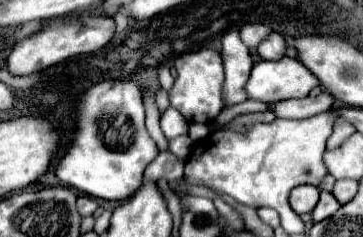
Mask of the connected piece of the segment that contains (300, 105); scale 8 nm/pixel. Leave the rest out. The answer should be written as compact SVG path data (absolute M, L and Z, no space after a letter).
M320 93L320 95L308 95L304 99L290 99L290 101L280 101L278 105L270 105L270 109L276 113L276 117L286 117L286 119L306 119L312 115L318 115L322 111L332 109L332 95Z

